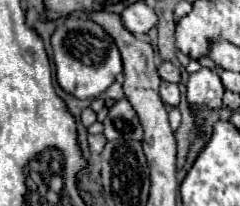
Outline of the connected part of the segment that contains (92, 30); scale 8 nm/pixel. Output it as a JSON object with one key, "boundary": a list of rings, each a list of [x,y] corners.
{"boundary":[[[68,16],[64,20],[64,26],[58,26],[56,32],[52,34],[52,50],[54,50],[54,64],[56,64],[56,80],[60,88],[64,88],[66,92],[70,92],[80,100],[100,96],[122,72],[118,46],[90,18]]]}

